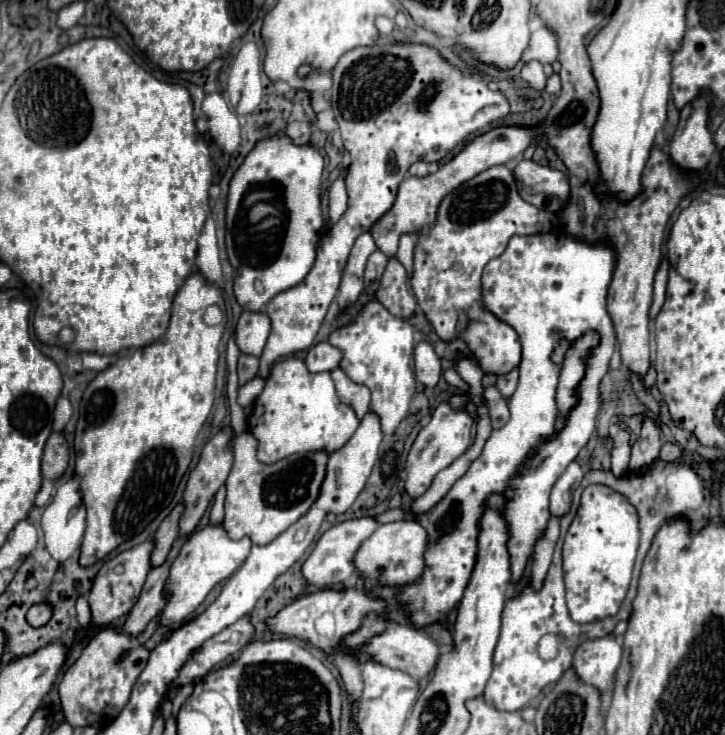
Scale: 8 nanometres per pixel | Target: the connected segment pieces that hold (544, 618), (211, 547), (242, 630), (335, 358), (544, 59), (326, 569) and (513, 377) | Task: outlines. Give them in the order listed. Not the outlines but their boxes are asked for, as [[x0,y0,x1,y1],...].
[[483,547,637,711],[161,525,253,625],[175,615,255,685],[305,341,343,373],[523,25,559,63],[303,517,379,587],[497,369,517,397]]

